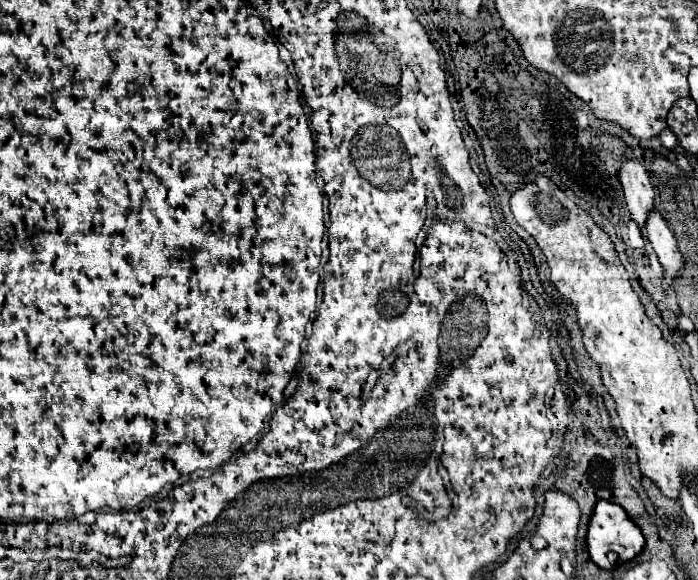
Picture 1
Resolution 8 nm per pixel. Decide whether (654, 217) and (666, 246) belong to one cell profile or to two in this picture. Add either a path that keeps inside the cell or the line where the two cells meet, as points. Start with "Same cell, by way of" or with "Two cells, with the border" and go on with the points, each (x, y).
Same cell, by way of (658, 241)

